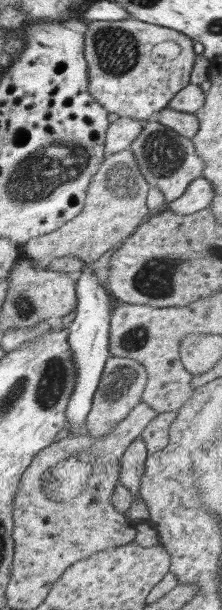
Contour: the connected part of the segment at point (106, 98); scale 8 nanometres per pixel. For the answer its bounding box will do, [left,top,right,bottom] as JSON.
[85,18,197,121]

